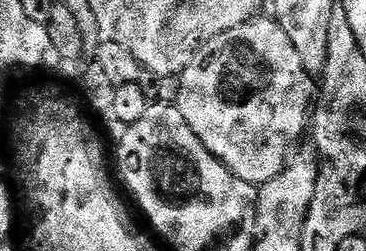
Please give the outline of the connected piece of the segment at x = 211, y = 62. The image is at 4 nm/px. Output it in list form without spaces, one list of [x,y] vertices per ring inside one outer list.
[[[259,16],[253,18],[248,24],[240,24],[240,28],[232,28],[232,32],[224,32],[220,36],[208,40],[208,44],[204,44],[198,49],[192,64],[188,64],[188,68],[180,75],[180,96],[176,105],[178,111],[184,116],[184,120],[188,120],[188,128],[192,128],[192,132],[196,132],[200,144],[204,144],[204,148],[208,148],[208,152],[212,152],[212,156],[216,160],[220,160],[232,173],[240,176],[240,180],[248,180],[251,184],[260,188],[268,180],[280,176],[280,172],[285,168],[292,151],[299,145],[297,142],[301,140],[302,133],[305,130],[307,133],[308,123],[312,118],[312,103],[315,98],[315,79],[304,68],[304,64],[300,64],[300,55],[297,54],[296,48],[292,45],[291,38],[285,34],[284,28],[280,28],[280,24],[274,21],[273,17]]]

